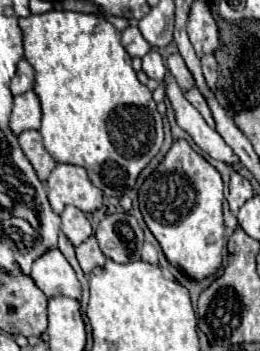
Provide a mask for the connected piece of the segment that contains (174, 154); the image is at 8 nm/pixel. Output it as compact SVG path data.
M186 140L172 144L164 160L138 190L146 226L160 242L168 262L192 280L214 276L222 266L222 250L226 244L222 190L224 184L218 170L194 152Z

